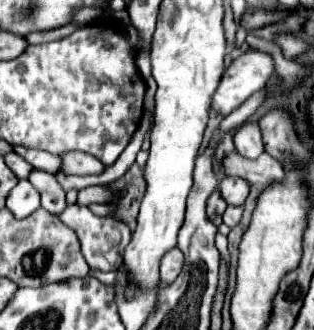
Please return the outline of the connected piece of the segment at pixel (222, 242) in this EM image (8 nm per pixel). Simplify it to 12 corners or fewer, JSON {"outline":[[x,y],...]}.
{"outline":[[220,232],[216,233],[215,245],[227,267],[230,264],[228,239]]}

